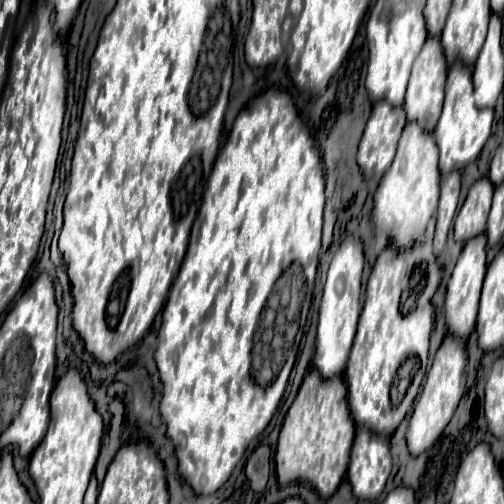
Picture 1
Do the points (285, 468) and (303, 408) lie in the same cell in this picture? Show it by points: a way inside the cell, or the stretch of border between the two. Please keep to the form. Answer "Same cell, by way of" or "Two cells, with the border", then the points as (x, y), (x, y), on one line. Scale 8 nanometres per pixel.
Same cell, by way of (297, 415)

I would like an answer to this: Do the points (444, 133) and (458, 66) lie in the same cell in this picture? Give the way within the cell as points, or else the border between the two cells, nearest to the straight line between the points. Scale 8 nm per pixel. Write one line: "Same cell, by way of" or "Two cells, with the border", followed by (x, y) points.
Same cell, by way of (451, 100)

